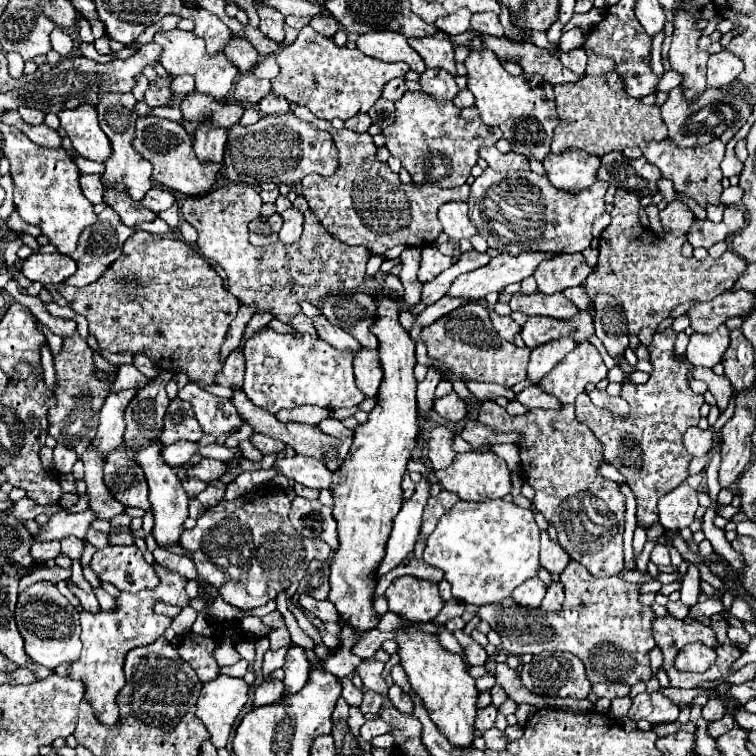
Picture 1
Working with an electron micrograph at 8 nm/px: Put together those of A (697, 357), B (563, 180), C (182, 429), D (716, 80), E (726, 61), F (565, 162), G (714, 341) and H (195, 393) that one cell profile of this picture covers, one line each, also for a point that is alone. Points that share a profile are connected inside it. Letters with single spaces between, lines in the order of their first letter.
A G
B F
C
D E
H

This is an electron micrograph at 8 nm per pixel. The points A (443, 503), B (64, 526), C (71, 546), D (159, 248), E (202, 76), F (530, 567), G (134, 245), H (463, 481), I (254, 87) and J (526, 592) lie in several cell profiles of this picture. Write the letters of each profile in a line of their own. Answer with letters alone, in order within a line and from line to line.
A
B
C
D G
E
F
H
I
J

